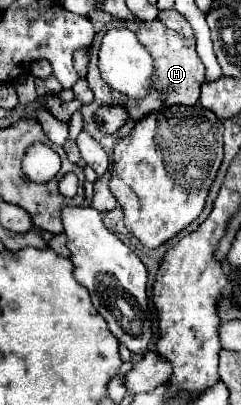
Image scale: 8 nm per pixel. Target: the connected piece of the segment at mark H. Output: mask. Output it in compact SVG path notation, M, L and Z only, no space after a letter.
M154 19L150 23L142 23L142 31L138 33L136 29L136 35L140 37L140 43L146 47L146 49L152 49L152 57L154 57L154 65L156 65L156 83L154 83L154 89L150 91L148 97L144 99L130 99L114 89L110 89L110 85L106 85L102 79L100 79L100 73L98 73L98 57L96 57L96 49L92 47L90 49L90 59L88 59L88 73L86 73L86 81L94 93L94 101L90 105L82 105L82 115L84 115L84 131L90 133L94 137L94 131L98 129L96 125L96 111L102 107L102 105L120 105L128 111L128 121L126 125L120 129L120 137L124 137L124 133L130 133L130 129L136 125L136 121L140 121L146 113L152 113L152 111L158 111L158 109L164 109L164 107L170 107L170 105L194 105L198 101L198 95L200 95L200 85L204 81L204 65L200 61L200 57L196 55L194 51L194 37L186 39L184 35L168 29L160 19Z

